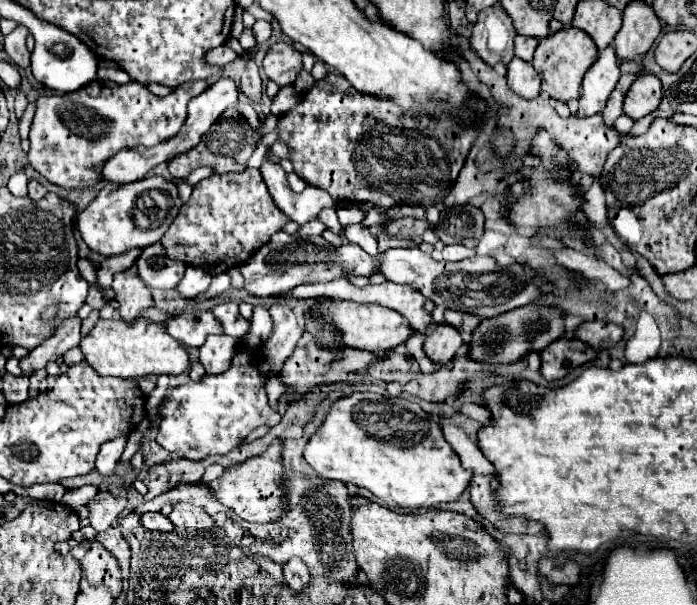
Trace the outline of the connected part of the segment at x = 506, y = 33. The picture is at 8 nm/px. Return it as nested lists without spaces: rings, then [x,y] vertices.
[[[496,4],[480,12],[472,28],[470,46],[486,64],[506,66],[514,58],[514,36],[516,30],[512,20],[504,12],[504,8]]]

